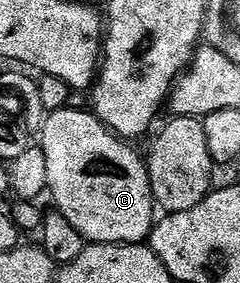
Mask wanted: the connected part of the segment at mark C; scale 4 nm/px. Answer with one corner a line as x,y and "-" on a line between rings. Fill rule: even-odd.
75,105
51,112
38,132
38,146
46,153
48,191
56,202
55,210
88,243
144,243
151,236
158,208
152,198
145,156
139,155
131,142
114,134
95,113
88,109
79,111

